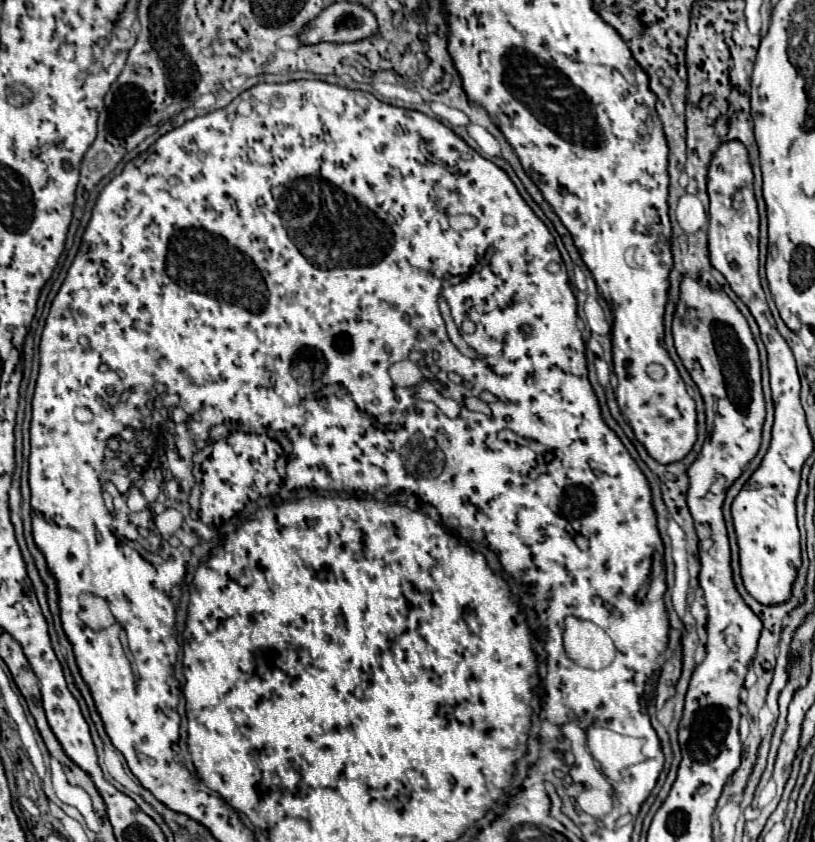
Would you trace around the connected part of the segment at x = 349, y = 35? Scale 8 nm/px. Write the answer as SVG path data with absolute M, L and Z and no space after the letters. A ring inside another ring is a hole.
M334 3L300 33L300 39L308 45L320 41L352 43L370 37L376 31L378 27L372 11L358 3Z

